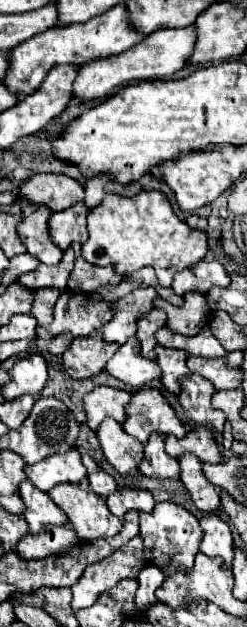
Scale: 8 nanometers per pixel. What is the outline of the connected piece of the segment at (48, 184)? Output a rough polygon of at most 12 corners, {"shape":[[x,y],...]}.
{"shape":[[34,173],[20,187],[28,203],[62,211],[84,201],[84,185]]}

